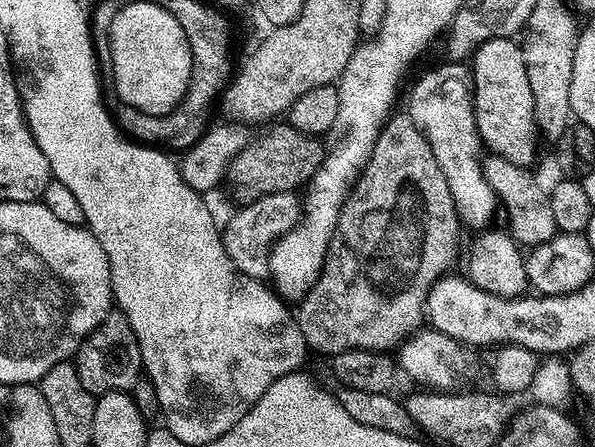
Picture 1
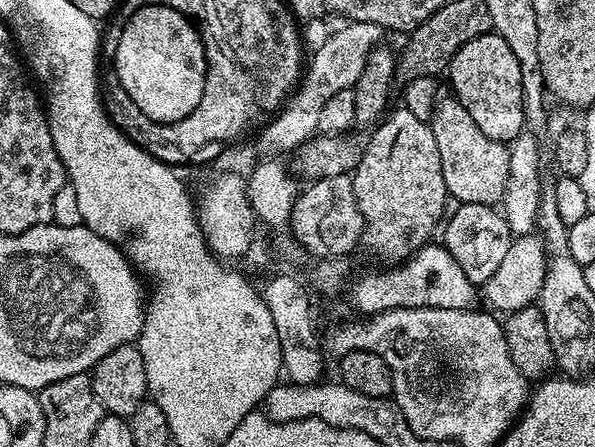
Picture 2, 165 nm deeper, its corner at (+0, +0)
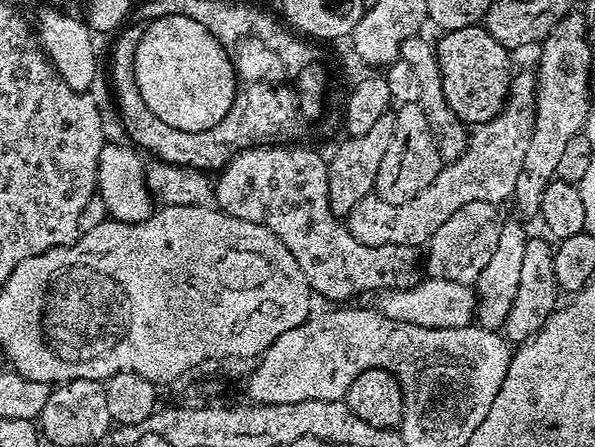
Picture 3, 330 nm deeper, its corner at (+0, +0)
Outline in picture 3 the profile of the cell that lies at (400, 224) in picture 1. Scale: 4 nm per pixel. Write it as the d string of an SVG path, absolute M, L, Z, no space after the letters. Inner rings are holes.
M419 102L400 104L397 109L394 112L394 134L390 134L390 144L386 146L386 154L378 166L374 189L375 195L380 195L388 206L403 204L409 196L430 186L442 167L436 139L432 136L426 114Z

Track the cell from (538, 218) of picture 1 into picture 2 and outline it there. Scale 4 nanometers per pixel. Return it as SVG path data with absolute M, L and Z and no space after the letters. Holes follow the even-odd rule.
M437 99L430 123L434 142L438 142L438 158L442 158L442 178L446 178L449 197L460 204L499 205L510 174L509 145L482 134L478 122L470 118L460 100L444 99Z

